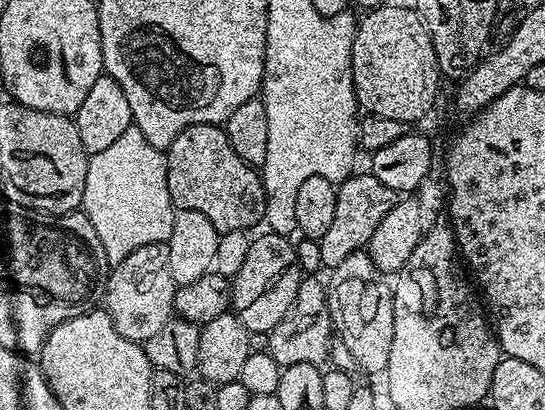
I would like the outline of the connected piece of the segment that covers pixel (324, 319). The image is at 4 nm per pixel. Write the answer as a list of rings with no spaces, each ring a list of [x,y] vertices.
[[[313,275],[302,276],[301,286],[297,292],[295,303],[287,315],[267,335],[267,351],[279,366],[294,365],[295,363],[311,363],[320,366],[329,361],[330,340],[335,330],[329,314],[329,299],[324,284],[317,282]]]

